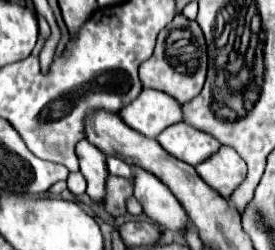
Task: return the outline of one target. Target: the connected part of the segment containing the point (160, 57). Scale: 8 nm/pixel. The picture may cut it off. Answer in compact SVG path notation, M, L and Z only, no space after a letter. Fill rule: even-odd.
M164 28L160 34L158 34L158 40L156 40L156 48L154 48L154 54L150 60L146 60L142 66L140 66L140 80L142 80L142 86L144 88L154 88L154 90L162 90L166 92L168 96L174 96L174 100L178 100L180 104L186 104L190 102L192 98L196 98L204 86L204 80L206 80L206 56L204 56L204 62L200 58L200 54L196 50L192 50L192 66L188 66L190 62L190 56L186 56L188 50L176 50L178 54L172 54L168 56L168 34L170 34L172 28ZM172 58L176 60L172 64ZM182 66L184 68L190 68L190 72L182 72Z

